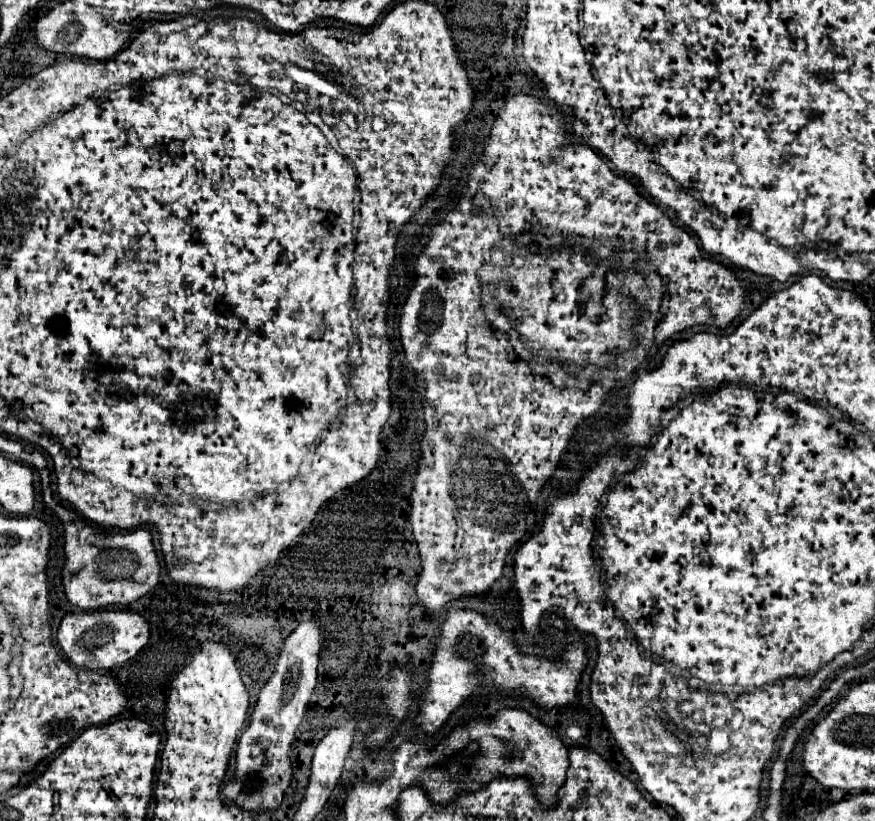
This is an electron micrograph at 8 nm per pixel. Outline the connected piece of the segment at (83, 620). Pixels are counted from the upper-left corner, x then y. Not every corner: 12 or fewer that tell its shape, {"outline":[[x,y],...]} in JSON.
{"outline":[[129,610],[75,612],[57,644],[69,664],[111,670],[149,640]]}

